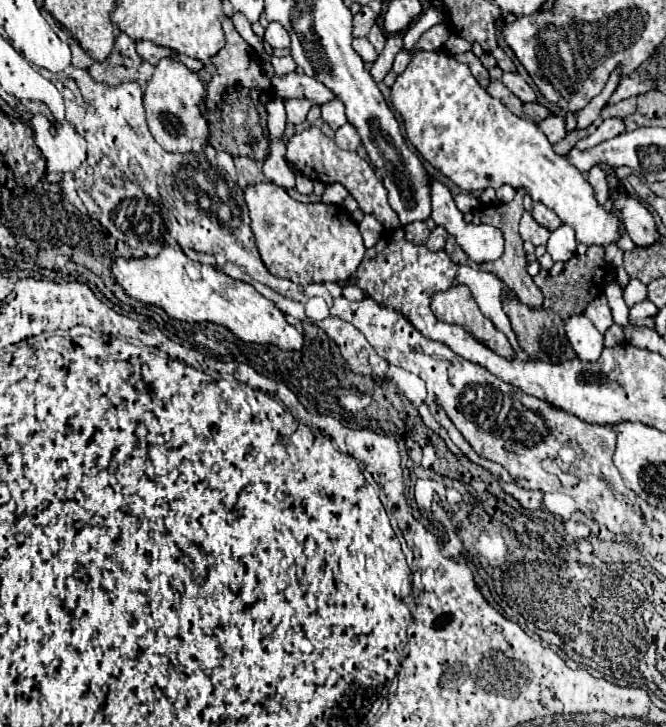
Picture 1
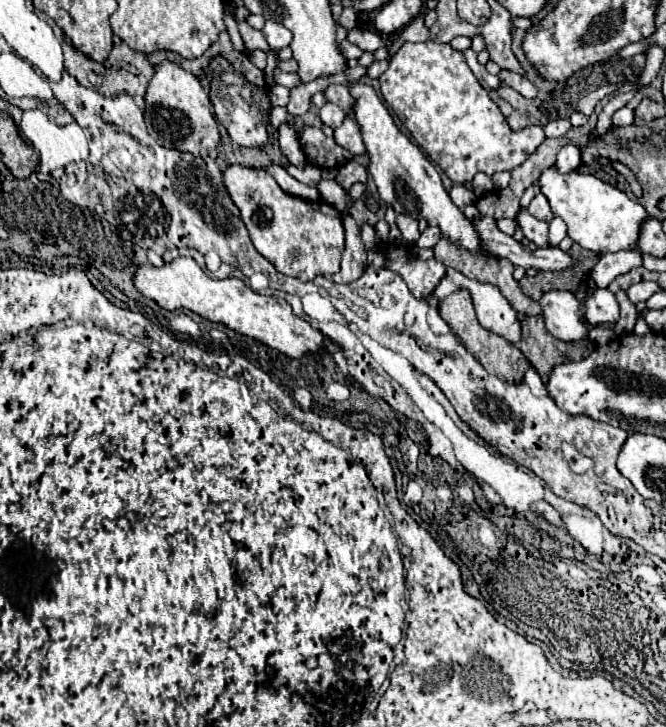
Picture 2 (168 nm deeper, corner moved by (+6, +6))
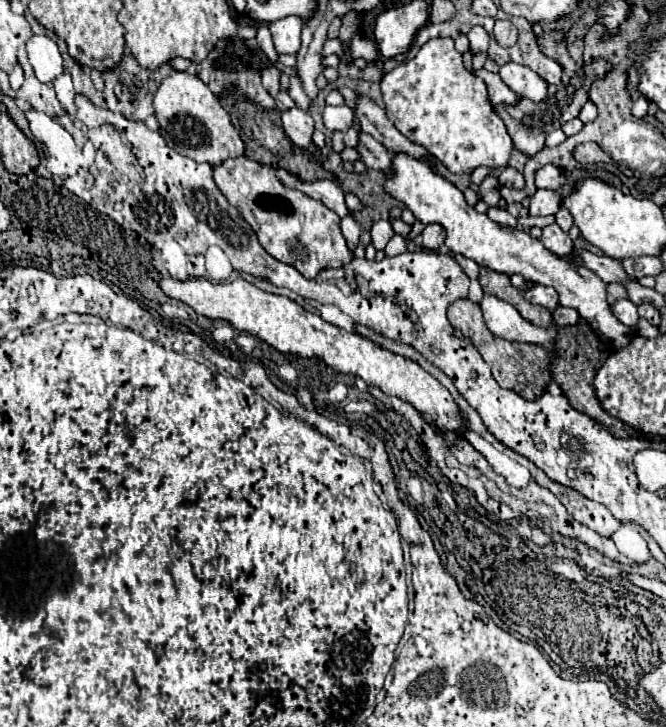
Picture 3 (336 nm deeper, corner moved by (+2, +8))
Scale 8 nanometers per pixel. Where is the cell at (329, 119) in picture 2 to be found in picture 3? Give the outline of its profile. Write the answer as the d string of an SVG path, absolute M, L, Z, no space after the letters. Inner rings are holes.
M342 104L342 106L326 106L324 108L324 126L328 130L348 130L354 124L354 116L352 110Z

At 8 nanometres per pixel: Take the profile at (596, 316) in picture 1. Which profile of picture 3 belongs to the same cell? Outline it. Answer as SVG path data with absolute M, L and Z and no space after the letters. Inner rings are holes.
M616 300L612 306L610 306L612 314L626 326L636 326L638 322L638 310L636 310L636 304L632 304L630 300Z

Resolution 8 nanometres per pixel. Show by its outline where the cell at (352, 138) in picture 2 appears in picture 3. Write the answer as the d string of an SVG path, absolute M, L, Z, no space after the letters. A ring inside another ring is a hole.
M360 132L358 134L358 146L356 146L360 160L374 170L382 170L386 172L386 168L390 168L390 152L370 134Z

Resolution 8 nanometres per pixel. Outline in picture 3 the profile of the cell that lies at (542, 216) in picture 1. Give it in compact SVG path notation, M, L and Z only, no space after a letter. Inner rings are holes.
M536 190L530 198L530 214L532 216L554 216L560 210L560 194L552 190Z

